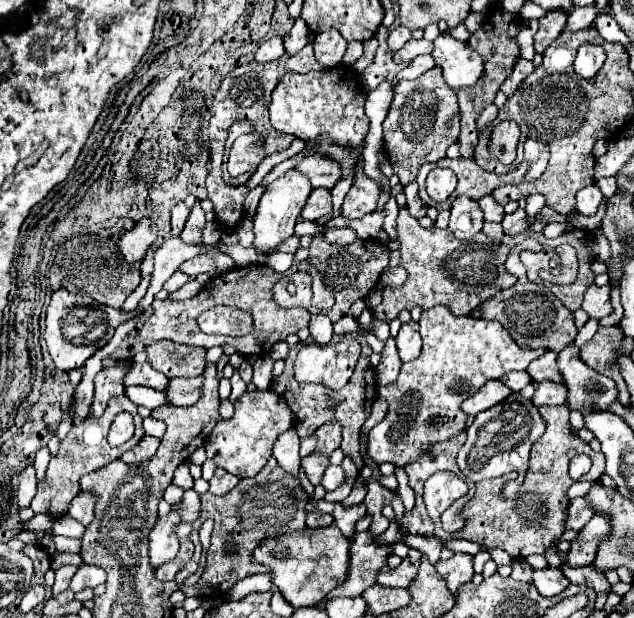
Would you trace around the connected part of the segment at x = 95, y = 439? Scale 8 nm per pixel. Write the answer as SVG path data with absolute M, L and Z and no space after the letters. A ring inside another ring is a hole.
M112 397L108 401L108 407L106 407L106 411L104 411L102 417L88 415L86 419L78 421L72 427L72 431L62 439L58 453L50 459L50 465L46 469L46 477L42 481L38 481L38 491L36 491L36 495L32 499L32 505L30 505L32 511L34 513L46 513L52 519L64 517L66 511L68 511L70 501L80 493L80 485L78 485L80 477L86 475L86 473L90 473L90 471L96 471L96 469L100 469L100 467L104 467L108 463L112 463L114 459L118 459L124 451L132 449L140 441L142 435L144 435L144 431L142 431L142 419L136 413L136 405L128 397ZM118 411L132 413L136 431L134 431L134 437L128 443L124 443L120 447L110 447L108 441L106 441L106 433L108 433L108 427L110 427L110 423L112 423L112 419L114 419L114 415Z

